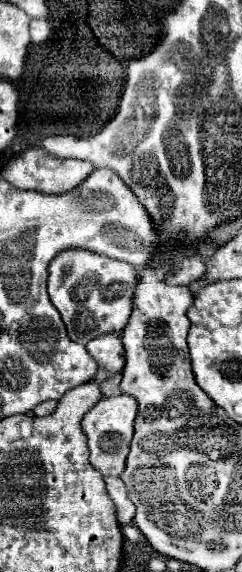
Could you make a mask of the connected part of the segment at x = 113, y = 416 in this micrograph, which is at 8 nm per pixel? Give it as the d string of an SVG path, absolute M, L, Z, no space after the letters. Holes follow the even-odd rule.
M120 394L112 398L102 398L84 418L82 418L82 430L88 438L88 450L90 450L90 464L96 468L104 478L116 476L120 478L126 468L126 456L130 450L130 440L134 434L134 418L138 412L138 404L132 396ZM104 438L104 448L102 448Z

